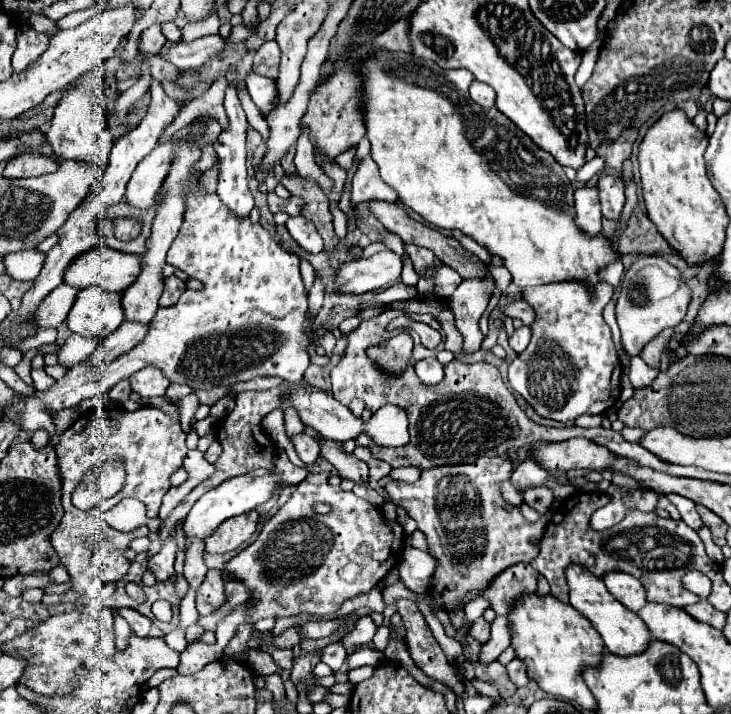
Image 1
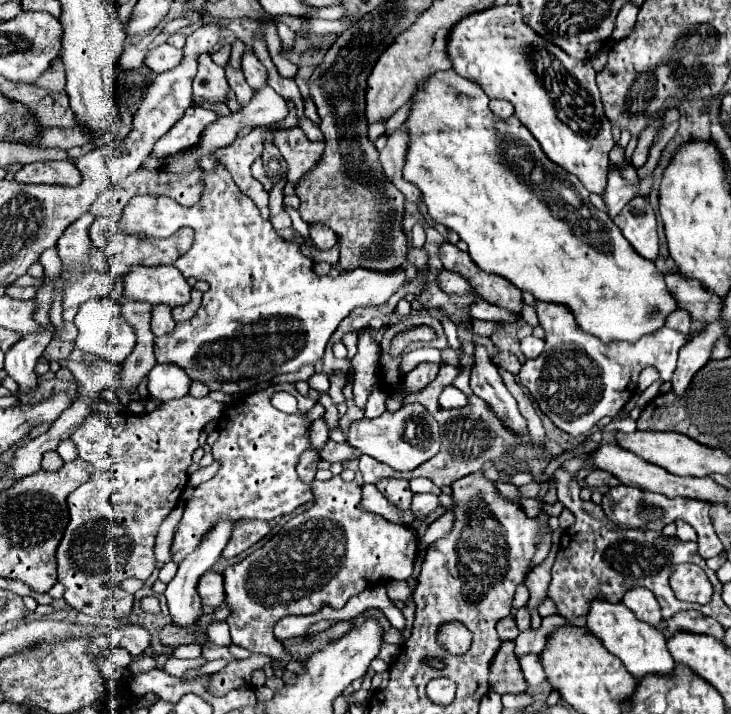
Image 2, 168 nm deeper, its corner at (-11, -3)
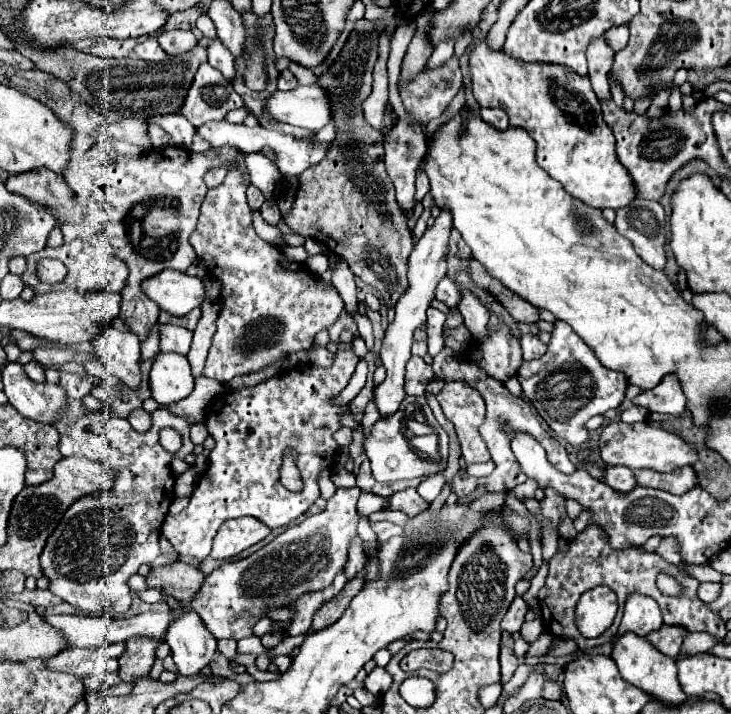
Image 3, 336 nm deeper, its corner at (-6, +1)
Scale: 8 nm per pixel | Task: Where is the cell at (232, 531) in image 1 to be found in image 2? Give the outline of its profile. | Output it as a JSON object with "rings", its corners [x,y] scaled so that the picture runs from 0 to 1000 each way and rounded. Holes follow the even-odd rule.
{"rings":[[[326,728],[317,739],[317,751],[312,756],[312,765],[306,768],[306,782],[320,782],[328,773],[347,765],[353,756],[358,756],[369,745],[367,731],[358,728]]]}

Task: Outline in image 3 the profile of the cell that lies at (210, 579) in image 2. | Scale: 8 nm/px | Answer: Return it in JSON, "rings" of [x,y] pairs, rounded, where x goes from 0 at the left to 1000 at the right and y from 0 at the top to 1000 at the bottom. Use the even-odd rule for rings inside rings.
{"rings":[[[237,787],[226,793],[209,793],[201,818],[207,824],[218,824],[223,835],[228,832],[245,843],[261,843],[267,829],[272,829],[278,812],[280,804],[272,796],[253,787]]]}

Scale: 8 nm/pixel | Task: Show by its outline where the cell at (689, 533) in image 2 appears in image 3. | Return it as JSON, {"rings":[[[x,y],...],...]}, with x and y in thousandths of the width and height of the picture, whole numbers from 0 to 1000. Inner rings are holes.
{"rings":[[[910,751],[910,756],[904,759],[904,765],[899,768],[899,773],[918,790],[929,790],[932,779],[929,779],[929,762],[923,762],[923,754]]]}

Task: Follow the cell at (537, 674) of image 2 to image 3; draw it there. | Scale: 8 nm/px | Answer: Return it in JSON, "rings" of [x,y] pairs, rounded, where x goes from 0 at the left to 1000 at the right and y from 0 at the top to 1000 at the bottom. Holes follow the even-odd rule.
{"rings":[[[743,885],[743,888],[724,905],[718,922],[735,922],[735,919],[743,919],[743,916],[754,908],[754,899],[756,899],[756,891],[748,888],[748,885]]]}

